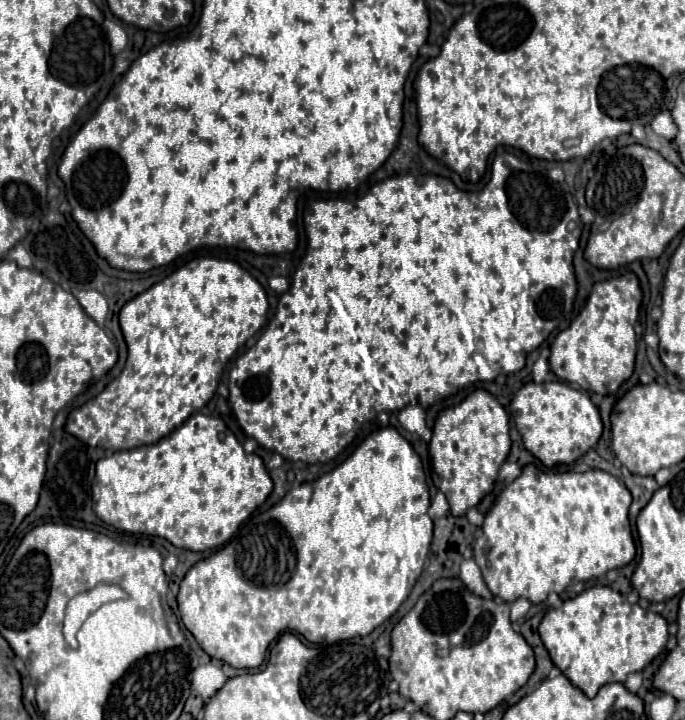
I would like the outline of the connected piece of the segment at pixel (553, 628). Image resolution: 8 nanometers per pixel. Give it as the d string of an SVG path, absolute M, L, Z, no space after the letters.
M592 586L578 594L576 598L566 600L560 608L550 610L540 622L540 638L550 652L552 662L562 670L564 676L572 680L588 698L594 698L604 684L626 682L628 674L644 670L666 646L668 642L668 624L660 614L642 610L638 604L630 604L620 592L610 586Z

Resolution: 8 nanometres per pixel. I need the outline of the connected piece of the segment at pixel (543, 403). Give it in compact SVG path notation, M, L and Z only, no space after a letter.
M530 382L522 386L510 402L510 414L526 450L548 468L580 460L588 450L596 446L604 428L600 412L592 400L584 392L562 382Z

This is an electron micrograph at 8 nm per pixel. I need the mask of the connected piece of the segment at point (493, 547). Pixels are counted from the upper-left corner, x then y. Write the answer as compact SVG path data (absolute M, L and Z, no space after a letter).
M528 464L522 474L502 490L496 504L486 514L482 536L474 544L474 558L482 568L490 592L504 602L526 598L532 604L540 604L550 592L562 594L576 580L586 582L590 578L604 576L612 568L630 564L636 556L636 544L632 540L628 520L630 504L632 496L628 488L608 472L561 473L538 470L534 464Z

